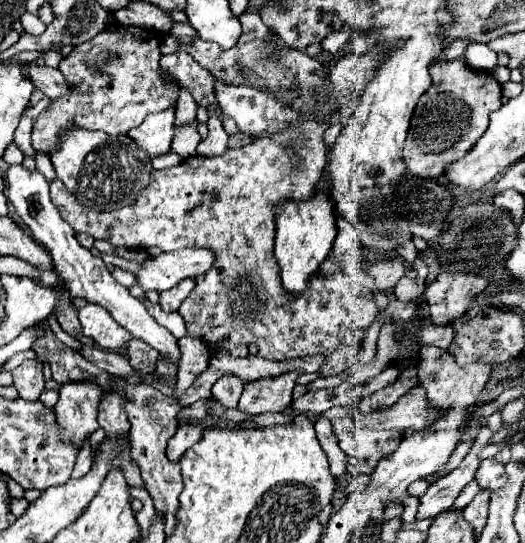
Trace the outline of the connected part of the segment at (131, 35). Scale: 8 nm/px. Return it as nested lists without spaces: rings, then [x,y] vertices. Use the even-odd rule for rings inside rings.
[[[112,24],[88,42],[74,46],[70,56],[62,58],[58,70],[72,86],[70,96],[52,100],[32,124],[32,146],[40,154],[58,150],[60,134],[70,128],[100,130],[120,136],[142,124],[148,114],[162,112],[178,100],[180,88],[164,84],[160,76],[160,40],[156,32]],[[90,70],[90,72],[88,72]]]

